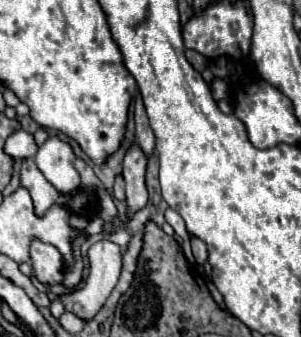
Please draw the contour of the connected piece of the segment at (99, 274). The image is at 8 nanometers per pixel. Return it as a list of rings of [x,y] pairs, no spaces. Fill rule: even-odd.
[[[110,241],[94,243],[88,249],[88,257],[90,275],[86,279],[86,287],[68,295],[58,295],[58,301],[66,307],[66,311],[78,315],[84,321],[90,321],[102,309],[108,295],[116,287],[122,269],[120,247]]]

